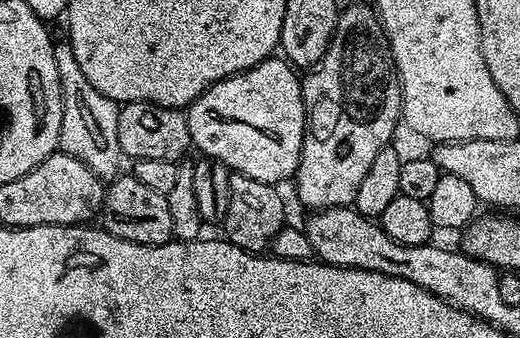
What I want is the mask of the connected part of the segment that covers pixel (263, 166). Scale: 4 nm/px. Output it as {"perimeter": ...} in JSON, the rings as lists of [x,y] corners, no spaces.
{"perimeter":[[[271,56],[265,58],[260,64],[256,64],[250,70],[245,70],[242,74],[234,74],[231,78],[220,80],[216,84],[212,84],[195,102],[190,103],[185,111],[186,123],[188,124],[188,132],[193,149],[199,155],[215,158],[223,162],[233,173],[243,174],[252,180],[260,180],[261,182],[269,182],[271,184],[279,184],[285,178],[293,179],[298,173],[298,165],[300,164],[300,156],[302,155],[302,141],[306,135],[306,105],[302,99],[302,78],[299,71],[291,66],[282,56]]]}

